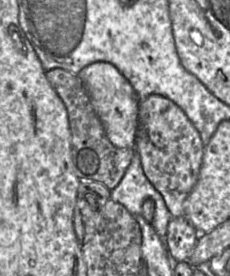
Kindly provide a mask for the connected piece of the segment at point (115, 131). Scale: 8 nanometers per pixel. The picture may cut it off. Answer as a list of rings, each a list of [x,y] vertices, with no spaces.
[[[104,61],[84,67],[77,76],[88,92],[110,142],[117,148],[134,148],[140,99],[129,81],[113,64]]]

